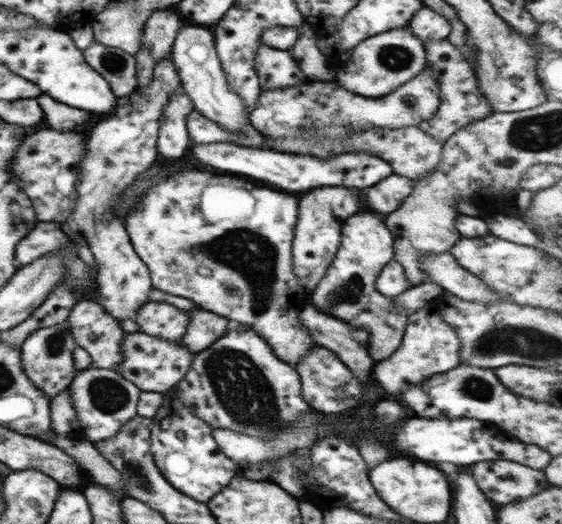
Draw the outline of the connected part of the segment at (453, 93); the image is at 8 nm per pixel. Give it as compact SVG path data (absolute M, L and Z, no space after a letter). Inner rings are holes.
M447 39L424 43L426 65L439 82L440 106L432 118L422 121L420 127L436 140L445 142L457 130L471 122L486 118L493 113L488 99L480 92L474 68L464 59L464 55Z

